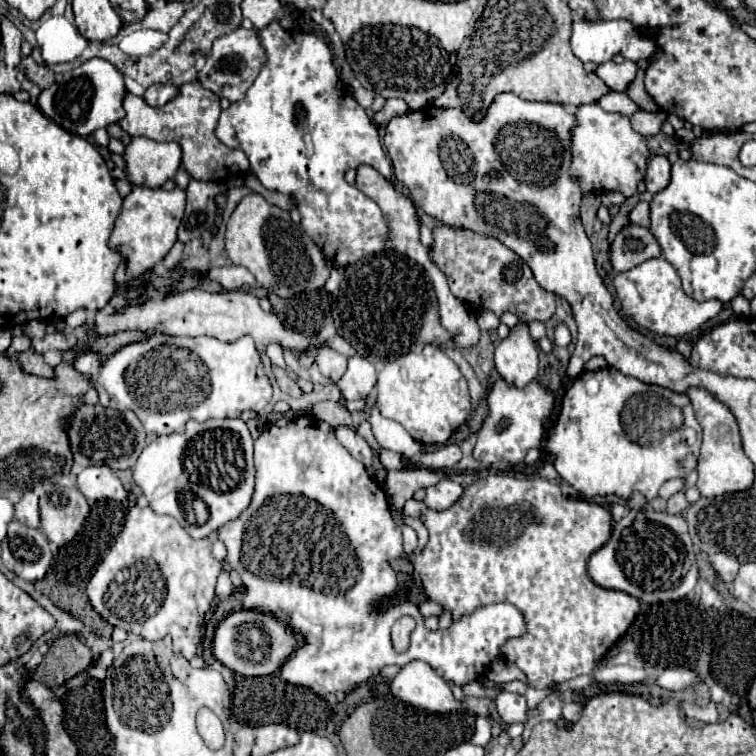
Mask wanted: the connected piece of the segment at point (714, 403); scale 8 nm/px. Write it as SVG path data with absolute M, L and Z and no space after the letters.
M688 387L686 395L690 397L690 401L694 405L696 419L702 425L702 433L704 433L698 469L696 469L698 471L696 487L700 491L700 495L710 499L710 497L716 497L722 493L736 493L736 491L750 489L754 483L754 465L742 451L740 429L738 429L734 413L704 387Z

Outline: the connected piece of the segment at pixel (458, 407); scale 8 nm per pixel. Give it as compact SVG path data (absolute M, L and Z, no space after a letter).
M426 345L418 353L406 353L386 363L378 373L376 405L386 419L400 423L412 439L434 445L446 443L452 431L470 415L470 395L458 365L438 347Z

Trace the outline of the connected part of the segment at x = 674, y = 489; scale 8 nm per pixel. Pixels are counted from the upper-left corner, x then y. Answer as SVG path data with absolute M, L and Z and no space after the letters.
M672 479L672 481L666 481L666 483L660 487L660 493L658 493L658 497L662 497L662 499L668 499L670 495L678 493L682 487L684 487L684 479Z

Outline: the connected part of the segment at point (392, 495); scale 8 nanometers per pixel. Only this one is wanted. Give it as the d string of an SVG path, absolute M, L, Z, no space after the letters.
M390 469L386 475L386 495L390 501L390 507L396 511L402 511L404 503L420 489L420 487L430 487L436 485L440 479L448 477L442 471L396 471Z

